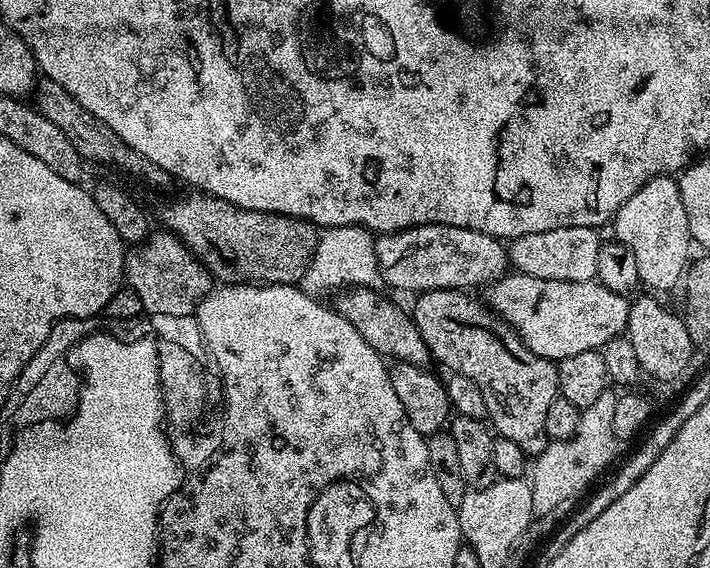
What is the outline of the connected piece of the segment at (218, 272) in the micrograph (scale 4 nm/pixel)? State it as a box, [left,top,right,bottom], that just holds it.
[160,193,319,284]

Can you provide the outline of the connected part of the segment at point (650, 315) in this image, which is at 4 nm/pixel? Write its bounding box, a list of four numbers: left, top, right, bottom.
[626,294,694,380]

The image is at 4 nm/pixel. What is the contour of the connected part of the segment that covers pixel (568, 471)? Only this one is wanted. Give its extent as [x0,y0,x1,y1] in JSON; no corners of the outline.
[530,390,618,513]

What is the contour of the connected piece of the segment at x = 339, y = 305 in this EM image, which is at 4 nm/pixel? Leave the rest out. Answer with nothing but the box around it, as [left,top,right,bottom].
[334,288,433,368]

